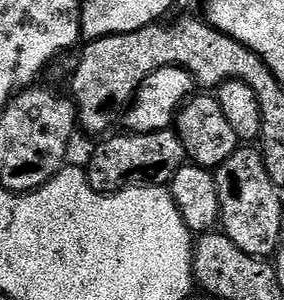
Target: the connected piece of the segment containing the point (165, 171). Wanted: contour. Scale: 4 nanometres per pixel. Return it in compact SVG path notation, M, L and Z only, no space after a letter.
M170 128L152 133L114 135L99 139L95 143L99 144L95 146L90 161L84 164L86 180L94 192L121 192L124 188L137 186L143 182L166 186L176 174L176 170L180 170L182 165L187 163L184 142L180 142L177 131Z

